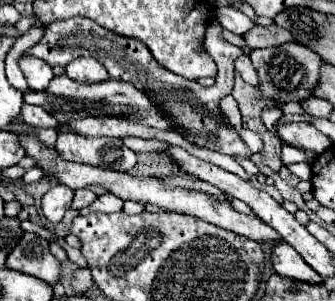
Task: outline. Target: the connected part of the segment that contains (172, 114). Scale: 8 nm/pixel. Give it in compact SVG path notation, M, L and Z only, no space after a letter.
M72 17L72 19L50 23L44 31L44 41L40 45L32 47L26 55L44 59L52 67L54 65L64 67L70 61L74 61L76 57L94 57L108 69L110 79L128 81L142 93L146 93L146 95L150 93L148 97L152 99L152 103L156 103L160 107L160 111L164 115L168 115L168 119L174 125L174 131L180 133L188 143L210 149L210 151L218 151L222 155L250 159L252 153L246 147L246 143L242 141L242 137L236 133L236 129L220 119L220 99L224 95L232 93L234 59L238 55L242 55L242 51L238 47L224 41L221 34L222 28L220 24L208 25L205 34L204 48L215 61L218 69L216 83L212 87L202 87L196 81L188 81L180 75L172 75L170 71L160 67L160 63L156 63L156 59L152 59L152 53L148 51L148 47L144 47L144 43L140 43L132 37L116 35L114 31L108 31L86 17Z

